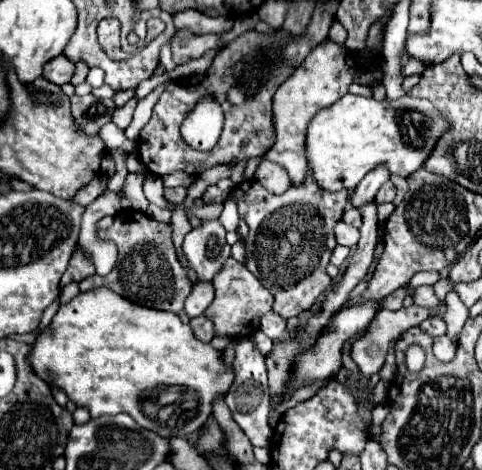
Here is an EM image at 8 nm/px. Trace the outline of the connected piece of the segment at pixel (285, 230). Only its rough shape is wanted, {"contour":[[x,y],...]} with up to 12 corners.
{"contour":[[237,186],[247,268],[283,318],[331,286],[349,192]]}

